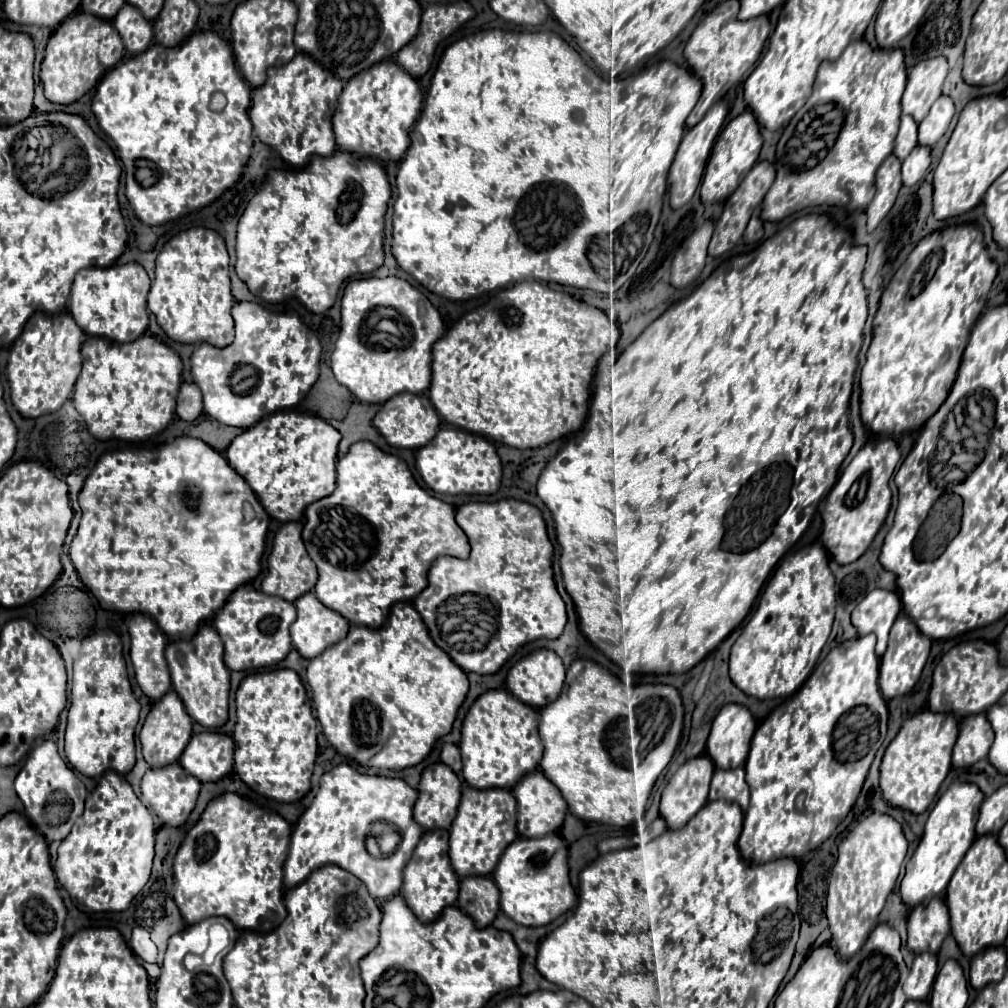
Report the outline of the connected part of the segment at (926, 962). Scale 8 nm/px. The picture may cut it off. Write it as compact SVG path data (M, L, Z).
M919 953L915 955L911 973L903 985L903 991L907 995L907 999L927 999L931 985L935 981L937 975L937 957L933 953Z

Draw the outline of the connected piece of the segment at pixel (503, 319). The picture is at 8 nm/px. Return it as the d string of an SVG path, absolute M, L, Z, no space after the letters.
M521 281L495 291L483 309L463 315L433 345L429 399L441 419L453 427L479 433L517 449L547 445L583 425L589 387L599 357L607 351L611 321L605 311L579 301L541 281Z

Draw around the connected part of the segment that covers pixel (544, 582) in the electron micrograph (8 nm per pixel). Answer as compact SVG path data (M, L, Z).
M519 499L463 503L457 507L457 523L469 537L471 555L467 559L439 557L429 569L427 587L413 599L413 605L423 617L431 639L463 671L489 675L499 671L501 665L517 651L517 647L541 637L555 639L561 635L567 623L565 603L553 581L553 545L547 537L541 511L535 505Z

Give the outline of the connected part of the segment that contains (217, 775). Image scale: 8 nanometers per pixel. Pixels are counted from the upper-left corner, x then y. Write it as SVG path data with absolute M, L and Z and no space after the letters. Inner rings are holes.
M195 733L179 763L199 781L217 781L233 769L233 739L225 733Z

